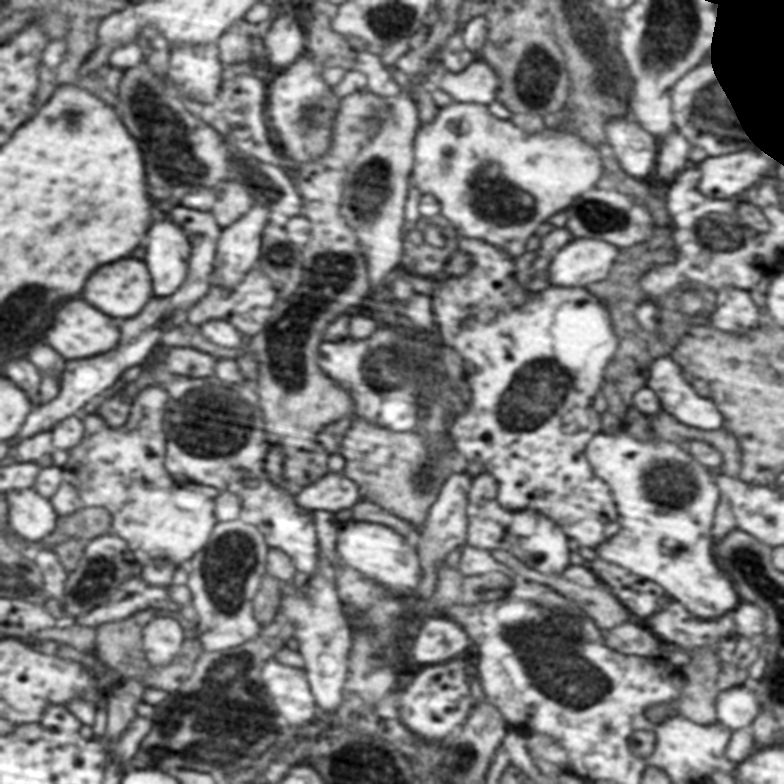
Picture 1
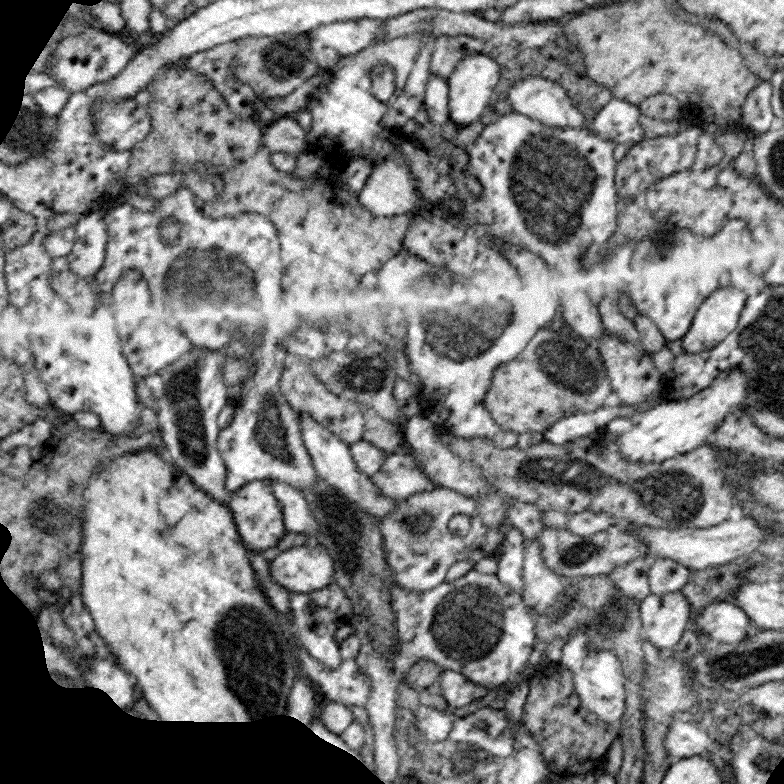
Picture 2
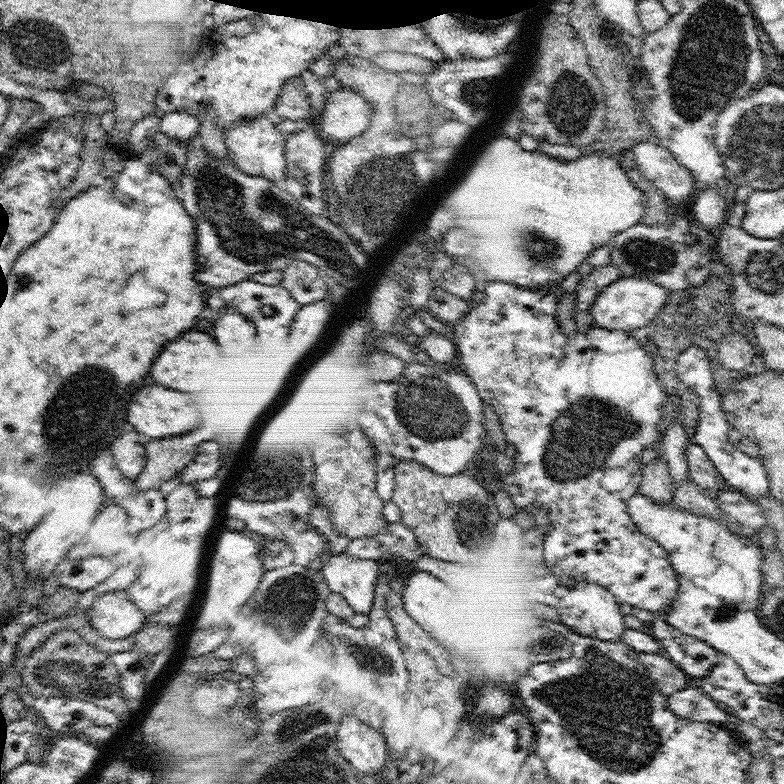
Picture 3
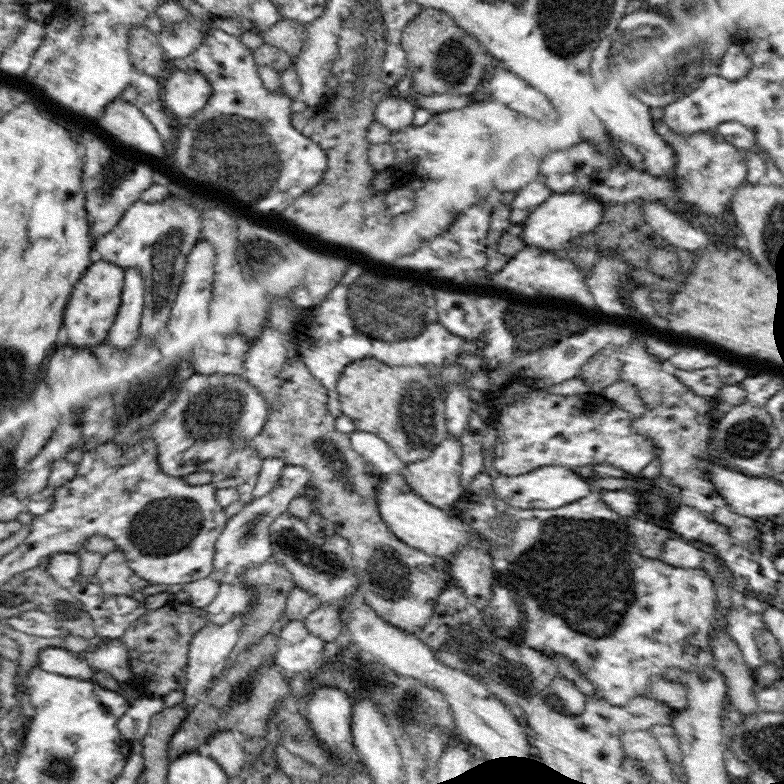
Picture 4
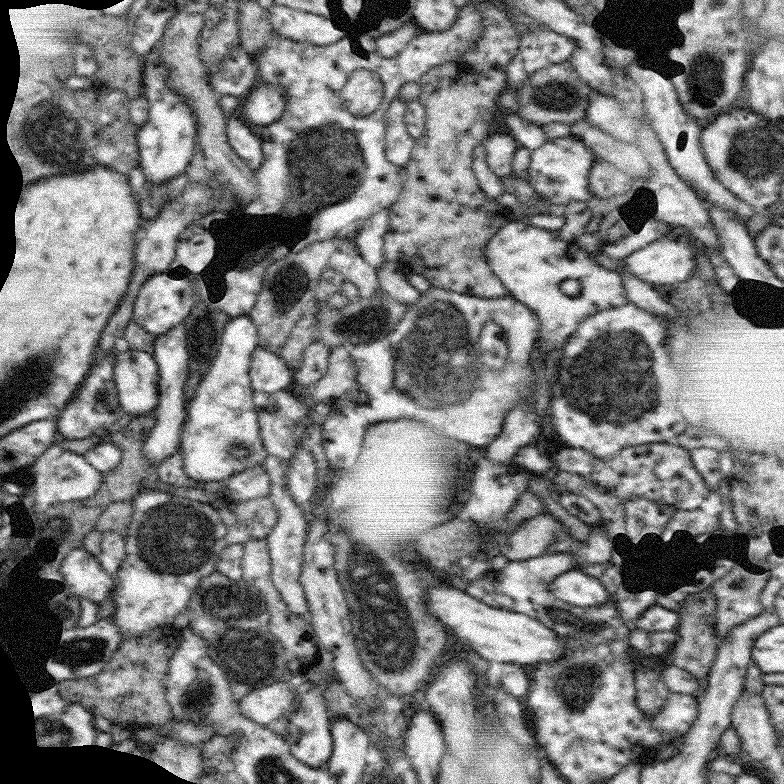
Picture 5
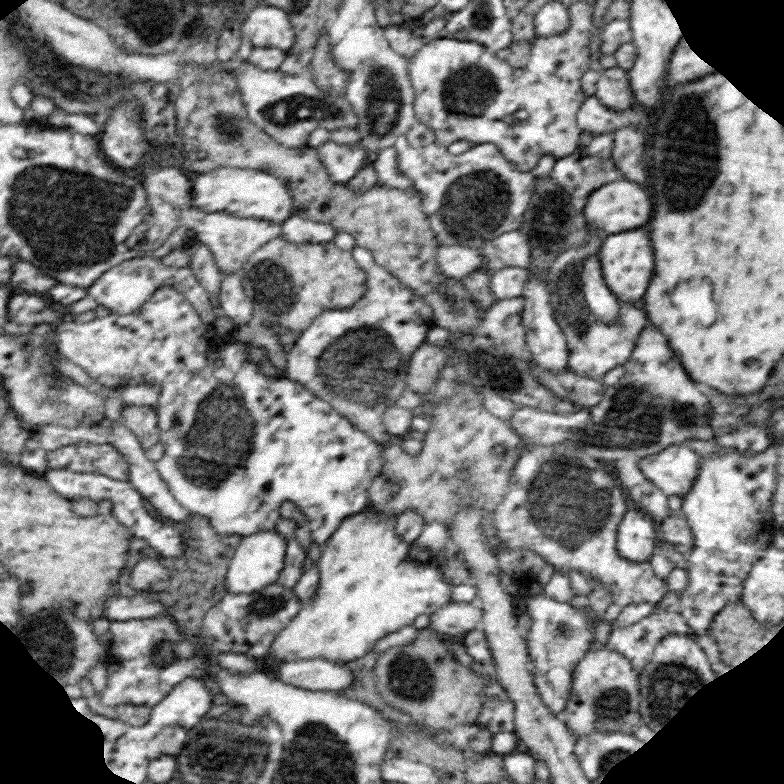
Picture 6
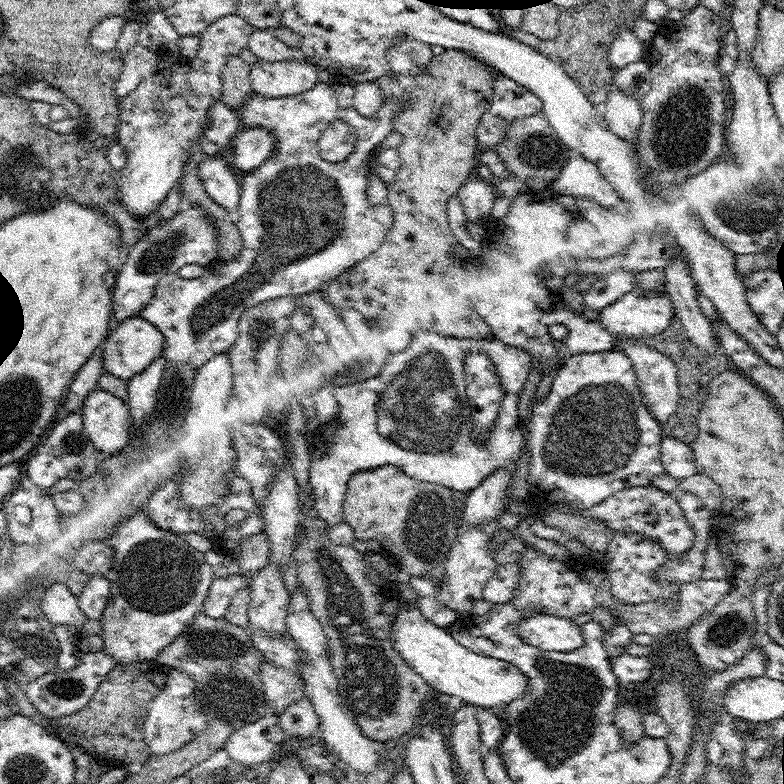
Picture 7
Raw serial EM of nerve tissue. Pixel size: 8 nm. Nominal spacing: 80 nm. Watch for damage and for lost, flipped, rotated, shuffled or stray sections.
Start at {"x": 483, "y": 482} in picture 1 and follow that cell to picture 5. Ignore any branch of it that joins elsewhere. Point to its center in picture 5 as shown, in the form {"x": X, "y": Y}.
{"x": 575, "y": 588}

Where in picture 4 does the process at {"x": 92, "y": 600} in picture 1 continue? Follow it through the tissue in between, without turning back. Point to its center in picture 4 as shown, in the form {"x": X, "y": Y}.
{"x": 118, "y": 581}

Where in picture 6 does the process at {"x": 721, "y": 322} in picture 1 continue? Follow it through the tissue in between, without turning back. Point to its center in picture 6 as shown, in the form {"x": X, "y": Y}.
{"x": 122, "y": 608}

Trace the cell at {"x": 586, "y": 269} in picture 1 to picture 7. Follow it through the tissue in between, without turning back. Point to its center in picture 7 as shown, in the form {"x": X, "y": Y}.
{"x": 641, "y": 313}

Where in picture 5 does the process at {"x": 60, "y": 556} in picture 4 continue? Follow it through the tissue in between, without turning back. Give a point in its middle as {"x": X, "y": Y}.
{"x": 85, "y": 577}

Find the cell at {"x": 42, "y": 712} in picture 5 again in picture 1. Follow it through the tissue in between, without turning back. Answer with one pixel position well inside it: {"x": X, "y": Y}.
{"x": 50, "y": 756}

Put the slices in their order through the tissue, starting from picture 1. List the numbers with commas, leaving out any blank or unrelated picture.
1, 3, 6, 4, 2, 7, 5

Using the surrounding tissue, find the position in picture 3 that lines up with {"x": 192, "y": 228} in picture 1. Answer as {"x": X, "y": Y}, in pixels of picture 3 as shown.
{"x": 262, "y": 303}

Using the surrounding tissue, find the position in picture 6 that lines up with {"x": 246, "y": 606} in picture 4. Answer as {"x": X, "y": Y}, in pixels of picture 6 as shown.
{"x": 347, "y": 43}

